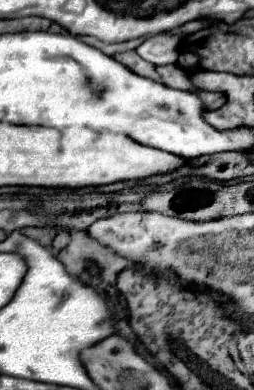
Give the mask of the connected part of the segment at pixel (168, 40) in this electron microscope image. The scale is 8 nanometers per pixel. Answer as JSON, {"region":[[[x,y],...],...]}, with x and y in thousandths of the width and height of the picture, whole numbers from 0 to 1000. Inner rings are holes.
{"region":[[[622,87],[622,92],[598,92],[575,108],[559,108],[535,123],[535,133],[606,169],[693,164],[693,154],[709,144],[709,128],[701,128],[709,103],[717,103],[717,92],[701,92],[701,87]]]}

